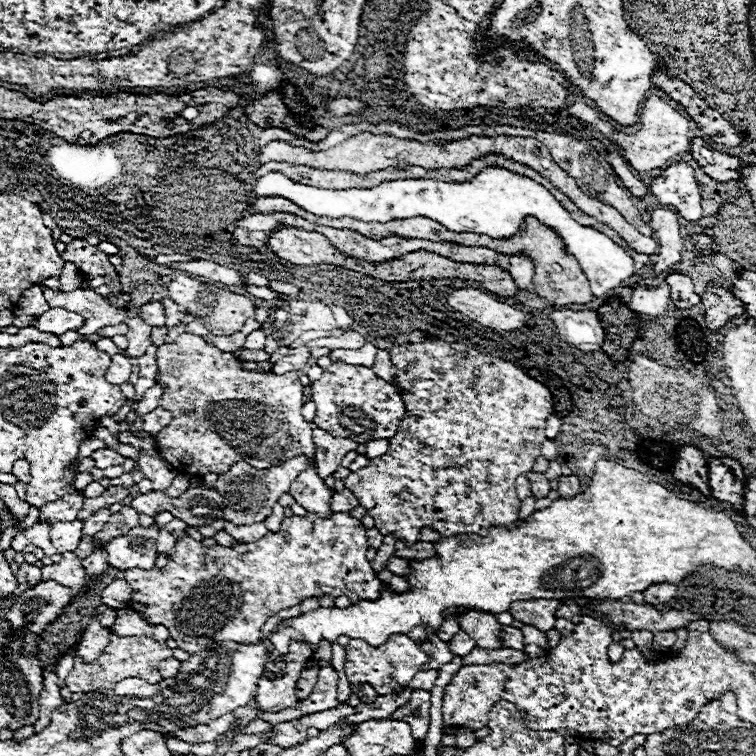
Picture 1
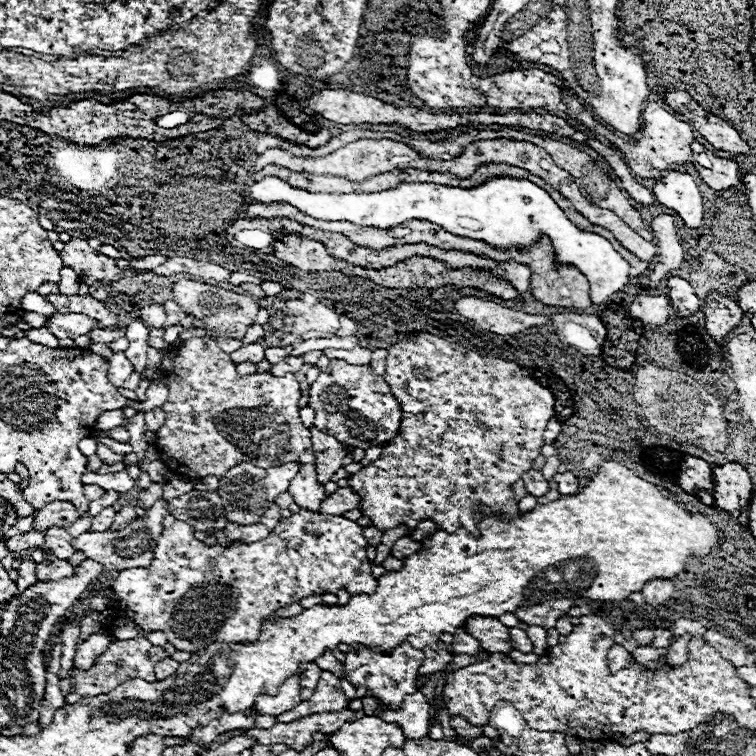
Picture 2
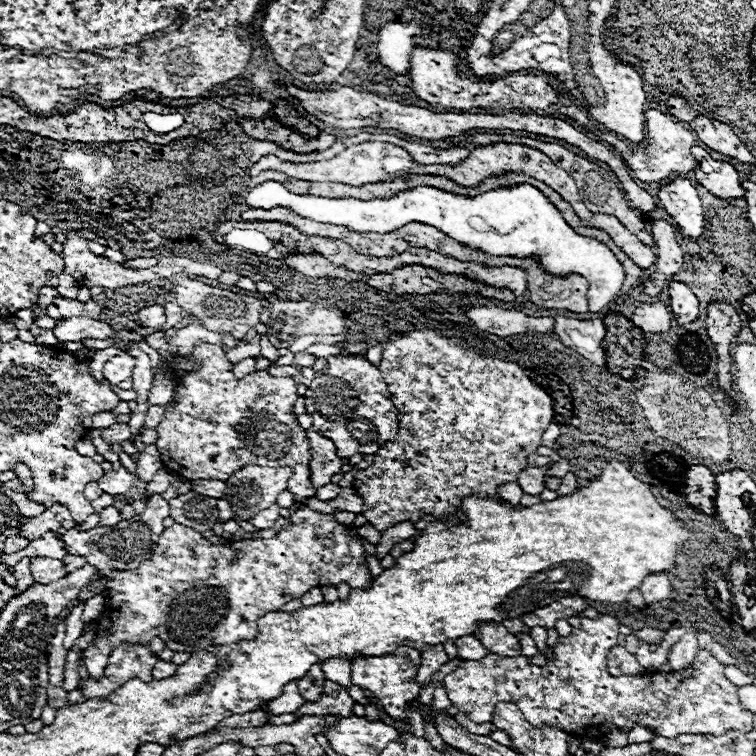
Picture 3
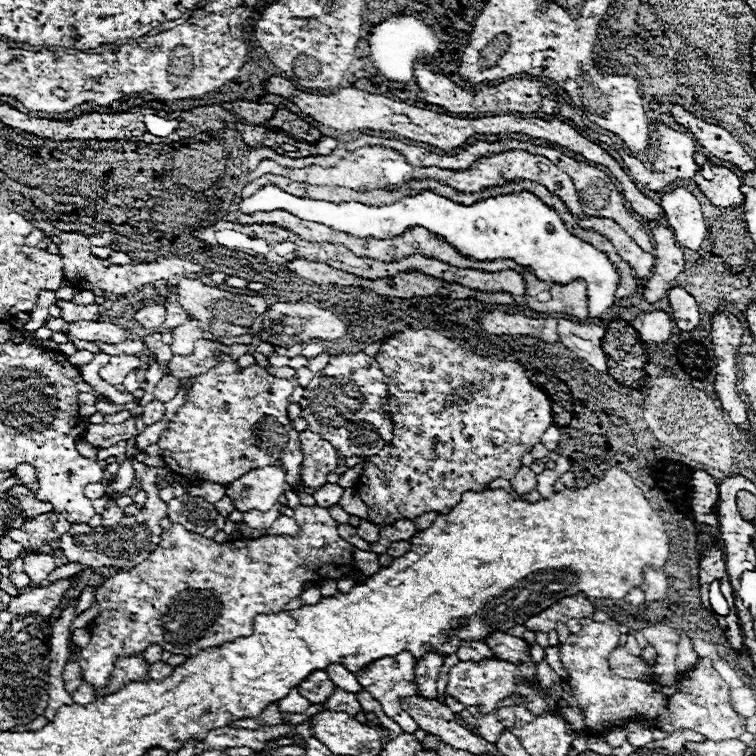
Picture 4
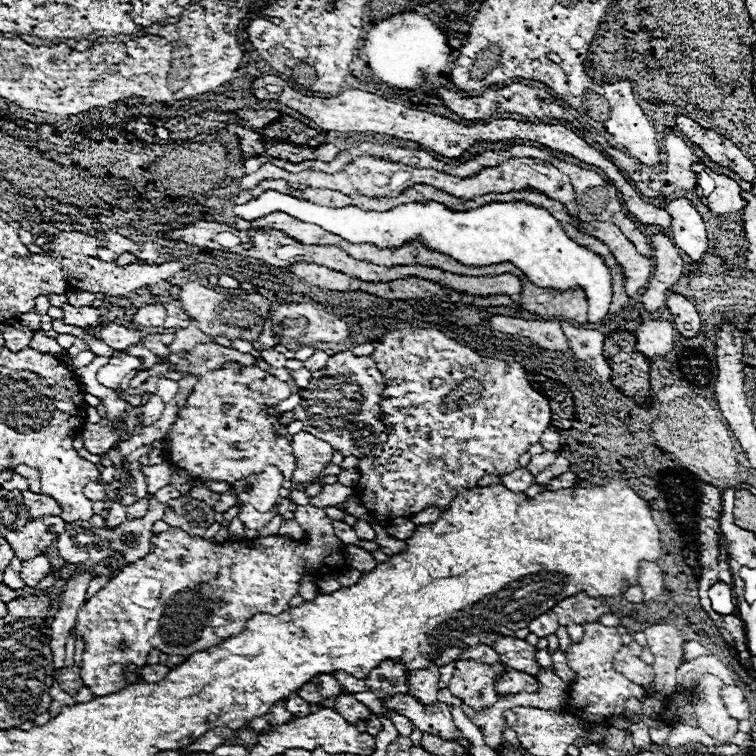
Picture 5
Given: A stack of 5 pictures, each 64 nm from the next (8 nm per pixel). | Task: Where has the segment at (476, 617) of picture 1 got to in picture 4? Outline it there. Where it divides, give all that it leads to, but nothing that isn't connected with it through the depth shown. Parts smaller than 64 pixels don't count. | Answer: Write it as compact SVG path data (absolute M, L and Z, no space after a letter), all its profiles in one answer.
M496 630L492 632L488 638L484 638L484 642L494 650L496 658L500 660L508 660L508 662L524 662L524 660L530 660L528 656L528 646L522 638L516 638L516 636L510 636L502 630Z

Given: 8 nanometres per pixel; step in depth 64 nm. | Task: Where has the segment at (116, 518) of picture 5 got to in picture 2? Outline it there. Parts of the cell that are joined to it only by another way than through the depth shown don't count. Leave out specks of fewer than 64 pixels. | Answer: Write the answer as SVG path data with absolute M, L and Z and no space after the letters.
M104 508L100 514L96 514L92 518L92 526L90 526L90 532L104 532L110 528L110 524L114 522L114 516L116 512L112 508Z

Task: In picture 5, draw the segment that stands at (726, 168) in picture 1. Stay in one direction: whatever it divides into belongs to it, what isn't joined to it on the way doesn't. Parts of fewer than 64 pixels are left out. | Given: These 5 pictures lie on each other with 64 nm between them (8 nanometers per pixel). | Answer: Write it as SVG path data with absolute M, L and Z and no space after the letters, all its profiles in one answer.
M712 172L714 176L714 192L704 198L704 204L718 214L736 214L740 212L740 186L726 174Z

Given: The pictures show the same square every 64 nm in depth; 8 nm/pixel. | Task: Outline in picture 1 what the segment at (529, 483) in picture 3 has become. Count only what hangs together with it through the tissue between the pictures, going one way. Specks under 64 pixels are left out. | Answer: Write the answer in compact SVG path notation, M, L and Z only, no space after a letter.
M530 472L528 474L528 480L530 480L530 488L532 488L532 494L534 494L534 498L544 498L544 496L548 496L550 494L550 480L544 476L544 474L540 474L540 472Z

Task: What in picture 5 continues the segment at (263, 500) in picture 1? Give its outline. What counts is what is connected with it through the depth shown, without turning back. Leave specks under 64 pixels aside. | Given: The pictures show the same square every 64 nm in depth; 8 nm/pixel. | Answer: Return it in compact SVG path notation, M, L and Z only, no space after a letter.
M266 466L264 472L246 476L232 484L232 492L238 498L238 506L250 504L258 512L268 512L274 508L276 498L280 496L284 476L276 466Z

